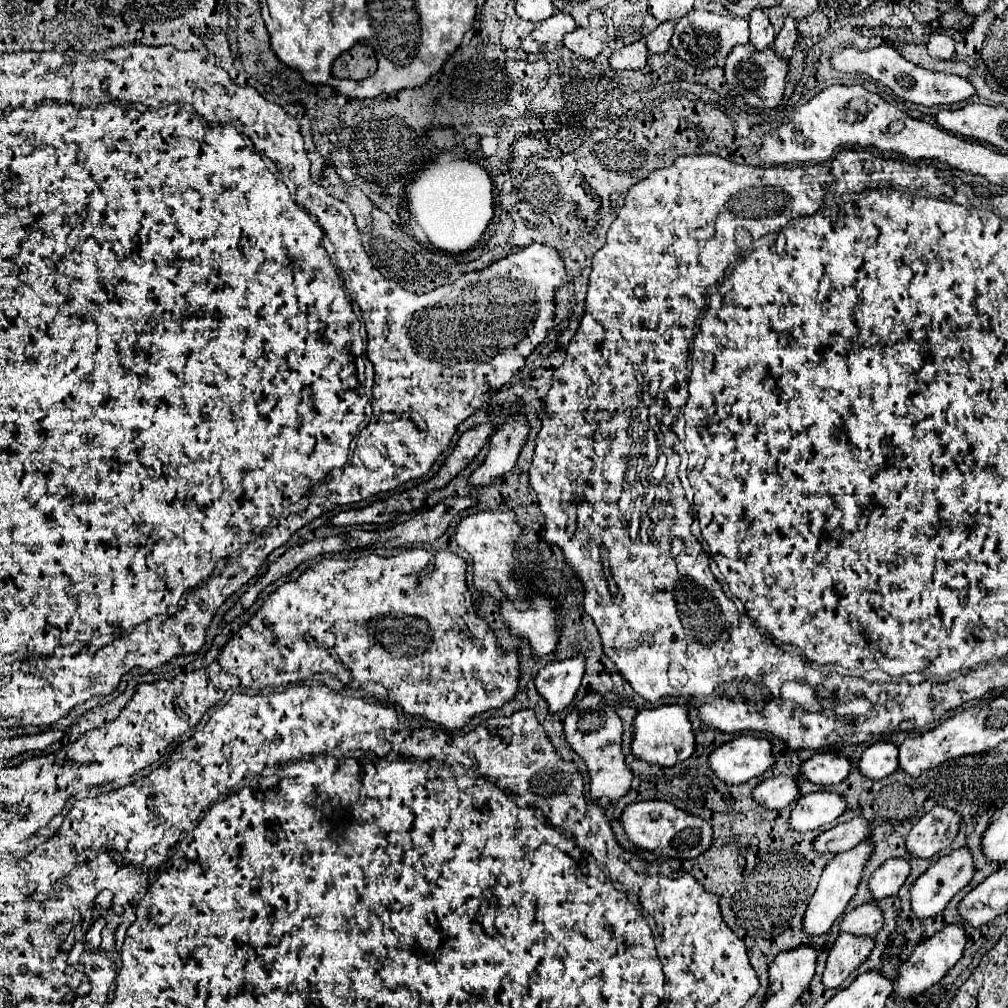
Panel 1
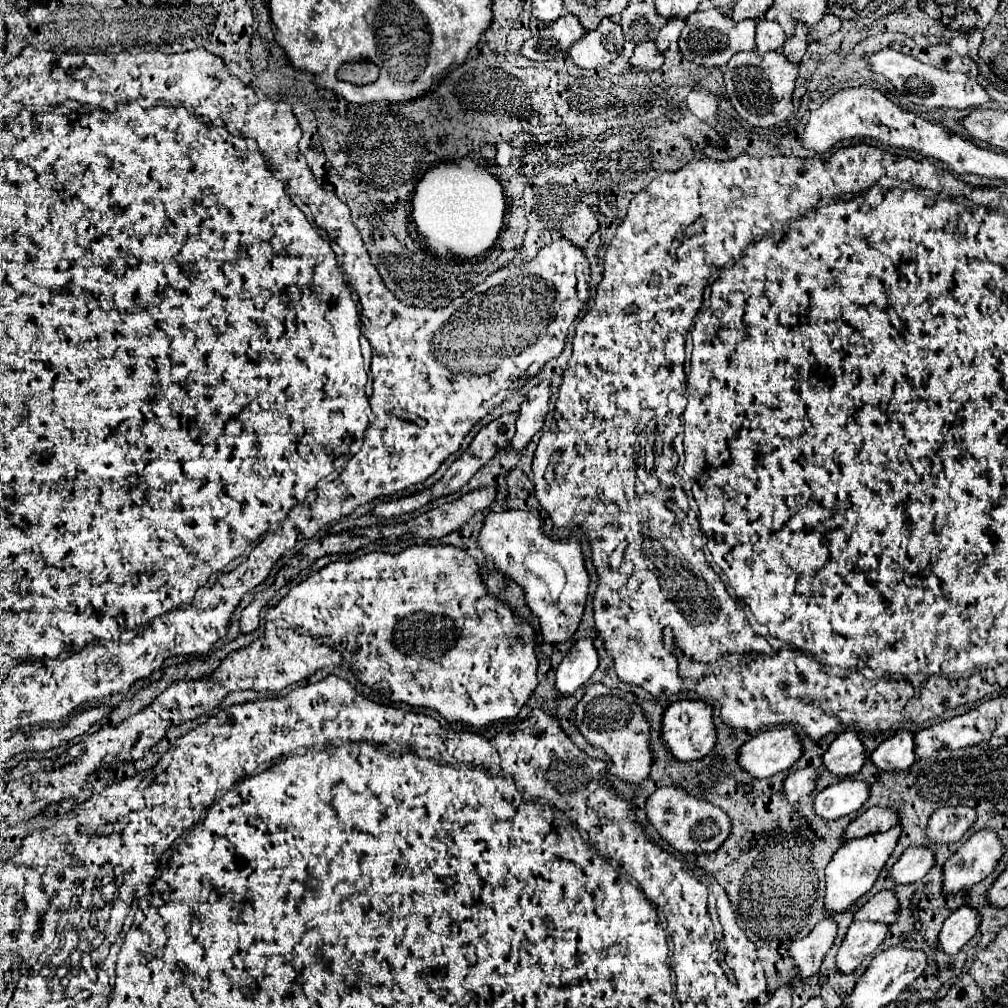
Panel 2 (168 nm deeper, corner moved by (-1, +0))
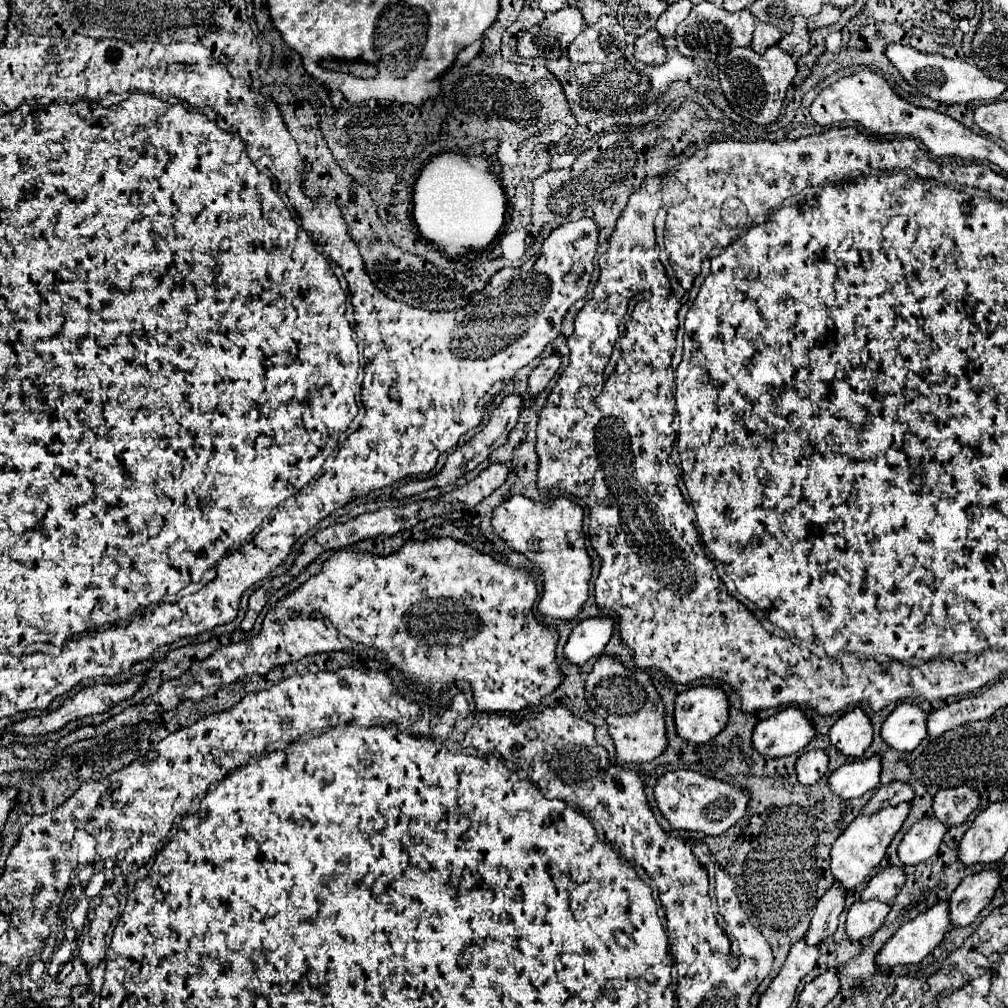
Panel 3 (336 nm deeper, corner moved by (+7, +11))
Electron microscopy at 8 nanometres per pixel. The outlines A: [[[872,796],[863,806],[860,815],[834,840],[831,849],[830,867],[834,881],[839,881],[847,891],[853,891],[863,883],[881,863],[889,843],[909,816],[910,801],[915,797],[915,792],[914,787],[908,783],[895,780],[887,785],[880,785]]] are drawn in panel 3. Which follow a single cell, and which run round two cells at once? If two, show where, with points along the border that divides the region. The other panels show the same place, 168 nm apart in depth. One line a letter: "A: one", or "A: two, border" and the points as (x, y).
A: two, border (909, 802), (899, 802), (892, 806), (885, 806), (872, 813), (860, 815)

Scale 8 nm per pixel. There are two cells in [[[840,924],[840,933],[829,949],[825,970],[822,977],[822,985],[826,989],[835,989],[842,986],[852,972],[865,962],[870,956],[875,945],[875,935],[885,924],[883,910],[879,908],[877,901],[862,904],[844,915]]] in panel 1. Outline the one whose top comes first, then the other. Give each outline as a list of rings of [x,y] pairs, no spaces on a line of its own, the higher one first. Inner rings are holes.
[[[877,901],[862,904],[844,915],[840,931],[849,932],[856,936],[875,936],[885,924],[883,910]]]
[[[841,931],[829,949],[822,985],[826,989],[842,986],[852,972],[865,962],[875,945],[875,936],[856,936]]]

